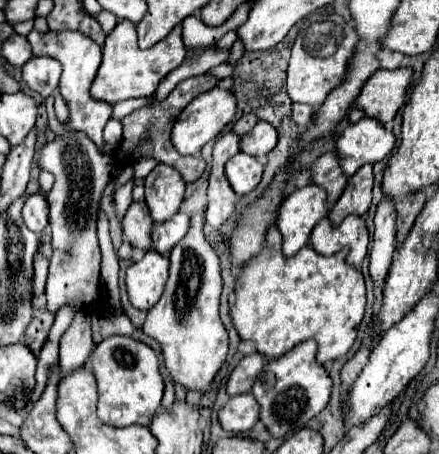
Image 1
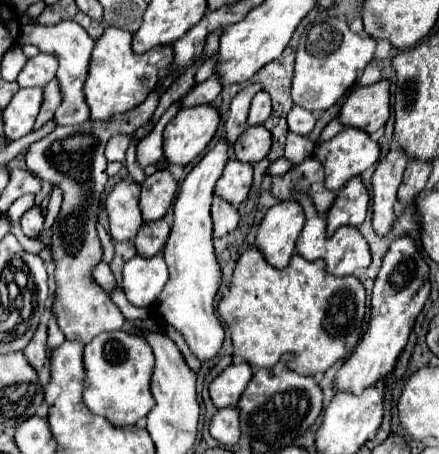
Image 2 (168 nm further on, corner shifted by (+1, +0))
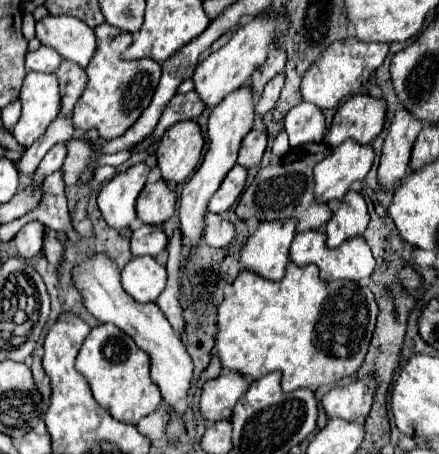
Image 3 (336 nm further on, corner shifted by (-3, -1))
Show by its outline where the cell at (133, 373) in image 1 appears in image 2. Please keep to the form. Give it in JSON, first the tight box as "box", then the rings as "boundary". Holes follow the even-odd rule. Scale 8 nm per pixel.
{"box":[83,329,155,425],"boundary":[[[123,329],[97,335],[91,343],[85,345],[83,351],[85,405],[93,413],[109,419],[113,425],[135,425],[155,405],[155,399],[149,391],[153,363],[153,351],[147,345],[147,341],[139,335],[129,335]]]}

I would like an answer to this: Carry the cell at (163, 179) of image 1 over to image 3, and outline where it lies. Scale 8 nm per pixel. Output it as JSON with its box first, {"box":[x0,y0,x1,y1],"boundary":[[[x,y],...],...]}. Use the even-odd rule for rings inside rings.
{"box":[137,180,177,226],"boundary":[[[165,180],[147,182],[141,190],[141,196],[137,198],[137,216],[143,220],[143,224],[161,226],[173,216],[175,202],[177,194]]]}

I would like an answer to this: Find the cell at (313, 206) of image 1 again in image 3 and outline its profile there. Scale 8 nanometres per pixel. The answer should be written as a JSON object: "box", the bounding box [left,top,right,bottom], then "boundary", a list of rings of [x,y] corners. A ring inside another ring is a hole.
{"box":[241,220,297,280],"boundary":[[[263,220],[255,234],[249,236],[245,248],[241,250],[241,262],[247,270],[257,270],[259,276],[269,280],[281,280],[285,276],[285,266],[289,264],[289,246],[297,234],[297,220]]]}

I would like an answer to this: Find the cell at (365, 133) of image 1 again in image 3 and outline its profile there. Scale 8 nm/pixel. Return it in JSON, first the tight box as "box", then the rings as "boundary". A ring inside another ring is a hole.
{"box":[313,140,373,204],"boundary":[[[345,140],[343,144],[331,148],[331,154],[313,170],[317,200],[325,204],[341,200],[355,180],[363,180],[367,176],[373,160],[373,146],[357,144],[355,140]]]}

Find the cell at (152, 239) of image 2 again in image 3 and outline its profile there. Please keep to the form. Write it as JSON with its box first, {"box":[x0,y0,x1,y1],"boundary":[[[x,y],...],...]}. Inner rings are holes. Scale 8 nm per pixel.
{"box":[131,224,167,256],"boundary":[[[143,224],[131,236],[131,252],[133,256],[157,256],[167,248],[167,236],[159,226]]]}

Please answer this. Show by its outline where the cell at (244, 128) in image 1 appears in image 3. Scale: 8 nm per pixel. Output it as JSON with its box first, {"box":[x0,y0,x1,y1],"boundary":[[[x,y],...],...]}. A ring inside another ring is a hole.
{"box":[255,74,283,116],"boundary":[[[283,74],[273,78],[267,86],[265,86],[265,92],[261,94],[261,98],[255,102],[255,116],[265,116],[273,106],[275,102],[279,100],[279,92],[281,92],[281,86],[283,86]]]}

